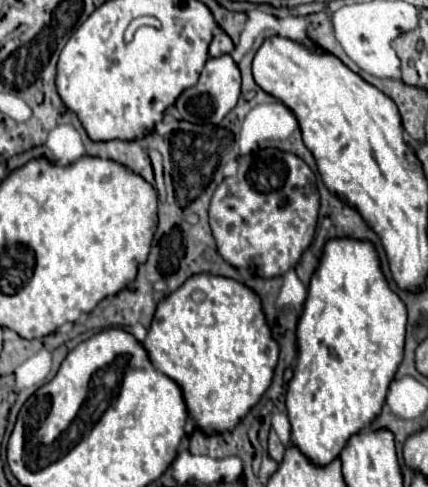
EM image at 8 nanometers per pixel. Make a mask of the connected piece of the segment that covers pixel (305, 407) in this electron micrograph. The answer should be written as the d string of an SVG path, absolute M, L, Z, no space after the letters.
M340 237L340 241L328 241L328 245L324 245L324 253L318 261L318 267L312 273L310 285L308 285L308 297L304 301L302 313L298 317L298 327L296 327L296 339L298 339L298 365L294 369L294 377L288 383L288 395L286 395L286 409L288 409L288 417L290 417L290 425L292 425L292 445L296 445L306 457L310 457L314 463L318 465L326 465L330 463L334 457L340 455L342 447L346 445L346 441L350 439L350 435L358 433L364 429L366 423L370 423L382 409L384 399L386 399L386 391L390 381L394 379L394 373L402 361L402 353L404 353L404 329L406 329L406 321L408 321L408 311L406 311L406 303L400 299L398 293L394 293L382 273L380 267L380 257L378 251L374 247L374 243L370 241L348 241L348 237Z

